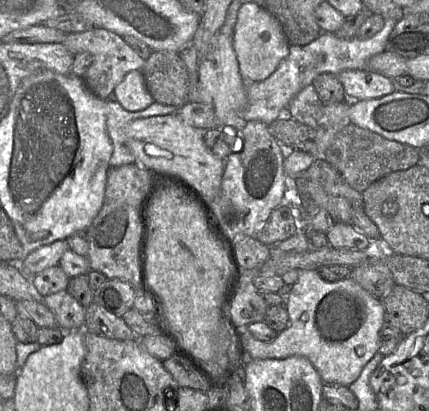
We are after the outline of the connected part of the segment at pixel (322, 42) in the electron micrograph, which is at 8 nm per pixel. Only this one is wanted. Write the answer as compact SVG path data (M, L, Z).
M393 19L384 20L383 27L375 33L372 37L367 39L359 39L356 37L342 39L335 35L335 33L322 32L320 36L313 41L313 44L308 45L308 49L314 49L315 51L326 52L327 63L316 66L317 73L312 77L314 78L322 73L330 73L335 76L345 70L353 69L365 69L369 59L385 50L388 38L396 25L396 21Z

